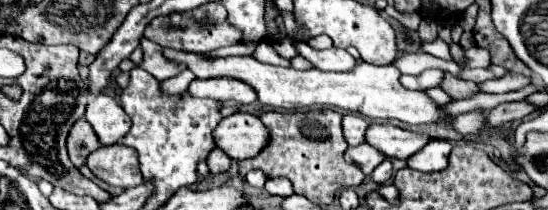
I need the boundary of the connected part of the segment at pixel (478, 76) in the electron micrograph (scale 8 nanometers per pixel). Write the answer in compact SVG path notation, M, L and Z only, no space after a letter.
M463 70L461 74L459 74L459 78L463 78L463 80L473 80L476 83L483 83L485 80L491 80L491 78L495 78L491 72L487 72L487 70Z

